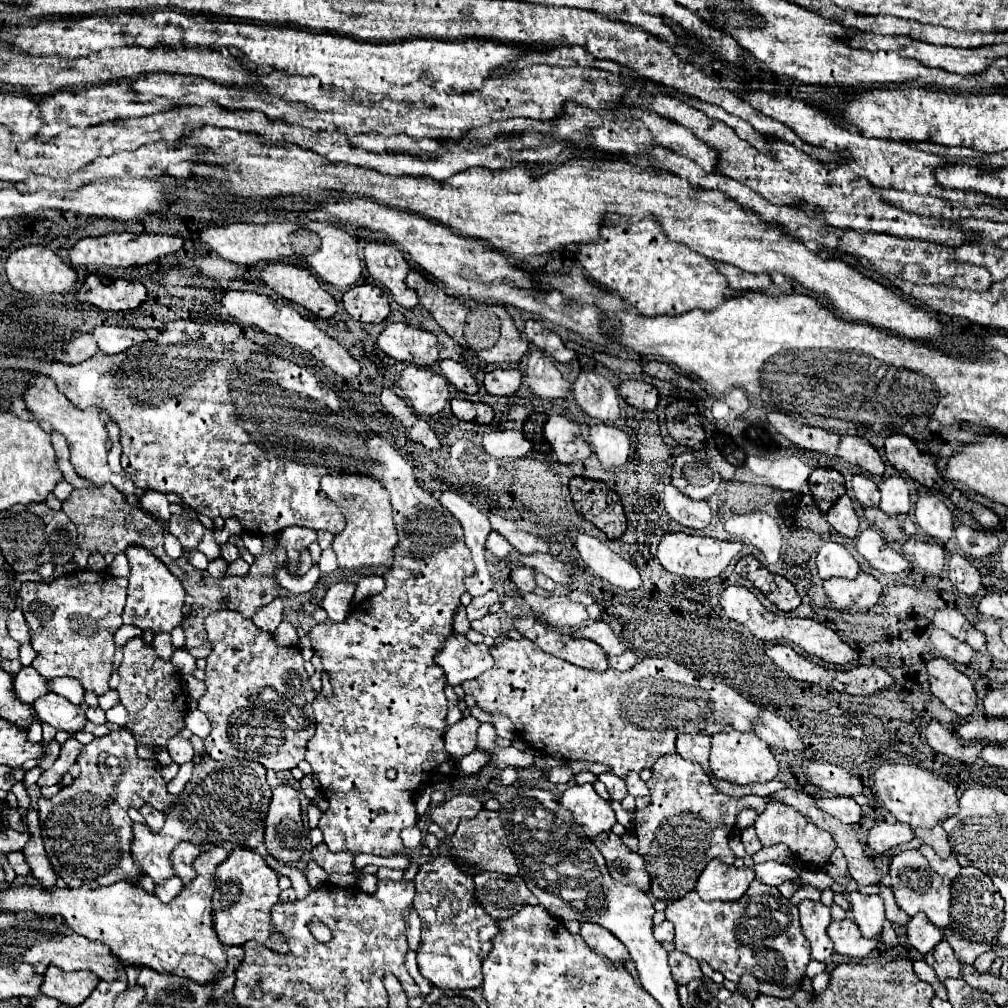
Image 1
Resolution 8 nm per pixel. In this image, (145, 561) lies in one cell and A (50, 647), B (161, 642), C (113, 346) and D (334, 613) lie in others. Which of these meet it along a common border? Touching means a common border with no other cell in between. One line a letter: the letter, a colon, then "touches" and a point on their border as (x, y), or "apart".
A: touches (125, 600)
B: touches (163, 631)
C: apart
D: apart

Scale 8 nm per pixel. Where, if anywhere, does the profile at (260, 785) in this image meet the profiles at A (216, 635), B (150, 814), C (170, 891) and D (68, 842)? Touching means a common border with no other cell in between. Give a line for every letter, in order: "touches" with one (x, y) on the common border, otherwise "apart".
A: touches (237, 759)
B: touches (160, 828)
C: touches (165, 879)
D: touches (135, 860)

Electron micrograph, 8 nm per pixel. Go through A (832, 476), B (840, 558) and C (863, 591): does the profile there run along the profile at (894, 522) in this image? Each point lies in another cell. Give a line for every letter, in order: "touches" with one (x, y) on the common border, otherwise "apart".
A: apart
B: apart
C: apart

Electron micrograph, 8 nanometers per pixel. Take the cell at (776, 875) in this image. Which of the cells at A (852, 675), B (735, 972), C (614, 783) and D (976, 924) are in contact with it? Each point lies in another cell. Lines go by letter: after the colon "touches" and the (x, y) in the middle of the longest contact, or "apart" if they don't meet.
A: apart
B: touches (764, 882)
C: apart
D: apart

